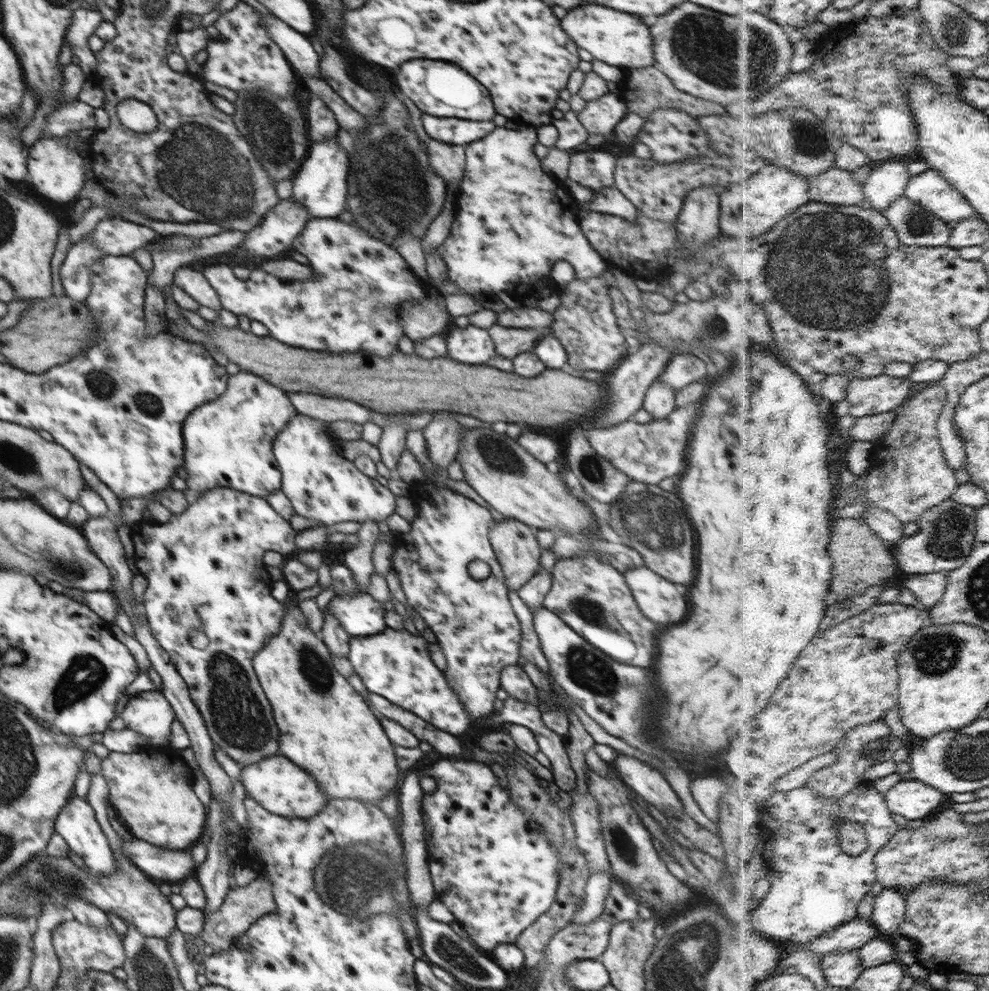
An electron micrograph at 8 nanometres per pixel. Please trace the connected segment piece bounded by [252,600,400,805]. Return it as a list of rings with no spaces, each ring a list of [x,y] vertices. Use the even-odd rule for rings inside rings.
[[[290,601],[282,602],[283,619],[280,632],[271,636],[252,660],[253,670],[271,705],[282,736],[278,740],[280,752],[300,768],[306,768],[326,792],[328,800],[350,798],[380,805],[382,798],[396,793],[399,768],[391,740],[377,716],[364,698],[334,668],[331,654],[319,634],[310,630],[301,609]]]

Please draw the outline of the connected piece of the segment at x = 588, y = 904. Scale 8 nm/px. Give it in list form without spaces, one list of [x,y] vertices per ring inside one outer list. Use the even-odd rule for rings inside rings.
[[[592,872],[585,884],[584,901],[572,919],[576,925],[588,925],[603,913],[613,876],[605,872]]]

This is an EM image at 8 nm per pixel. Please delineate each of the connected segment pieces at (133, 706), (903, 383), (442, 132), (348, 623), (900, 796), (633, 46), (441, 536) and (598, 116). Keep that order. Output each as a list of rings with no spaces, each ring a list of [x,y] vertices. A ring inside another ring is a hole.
[[[160,691],[138,692],[130,696],[122,713],[118,716],[126,729],[141,734],[148,745],[164,746],[170,738],[170,727],[176,719],[167,698]]]
[[[888,374],[869,379],[852,380],[849,395],[856,418],[897,411],[914,395],[911,377],[897,378]]]
[[[430,114],[422,116],[422,124],[430,138],[453,145],[467,145],[490,134],[497,126],[488,122],[460,120],[460,118],[436,118]]]
[[[365,591],[335,596],[329,602],[328,609],[351,637],[378,634],[387,627],[387,611],[383,603],[376,601]]]
[[[901,780],[887,795],[893,813],[909,820],[920,820],[938,814],[949,796],[933,785],[918,780]]]
[[[596,4],[580,6],[568,10],[568,14],[559,23],[562,30],[570,36],[570,40],[574,40],[580,48],[588,50],[596,60],[624,68],[644,68],[654,64],[652,36],[648,32],[648,26],[626,12],[616,12],[612,8],[604,8]]]
[[[426,481],[428,502],[430,506],[422,506],[422,514],[428,512],[430,518],[414,520],[411,530],[400,534],[406,544],[398,544],[391,558],[391,569],[397,574],[400,586],[407,603],[413,607],[425,620],[427,626],[434,632],[438,645],[446,657],[448,668],[444,673],[450,688],[454,689],[466,713],[472,719],[472,726],[482,728],[482,719],[497,712],[494,701],[498,689],[501,688],[500,672],[510,664],[518,664],[521,642],[521,626],[509,601],[509,588],[506,584],[504,571],[497,561],[496,553],[489,541],[489,530],[495,520],[486,507],[478,505],[466,496],[446,489],[446,486],[436,481]],[[472,560],[481,560],[490,564],[492,576],[486,580],[474,580],[468,574]]]
[[[608,92],[596,100],[587,102],[586,107],[577,112],[577,115],[589,134],[606,137],[612,134],[614,127],[627,112],[629,110],[624,99]]]

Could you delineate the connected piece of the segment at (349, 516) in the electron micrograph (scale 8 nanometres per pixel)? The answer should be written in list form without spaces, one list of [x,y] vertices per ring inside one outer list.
[[[296,413],[274,439],[272,452],[281,472],[281,491],[290,499],[295,514],[313,520],[314,524],[338,524],[338,522],[376,521],[388,518],[395,512],[397,496],[376,479],[360,472],[356,465],[346,459],[334,446],[336,436],[327,423],[317,418]]]

